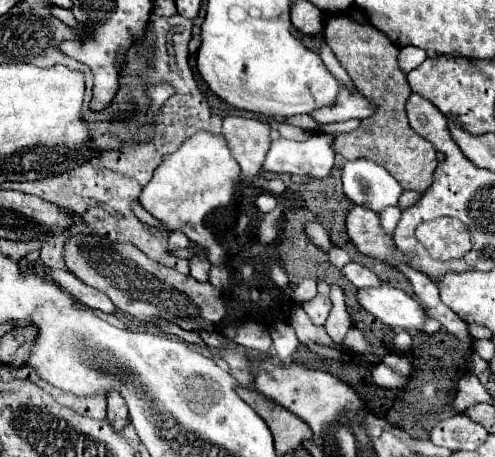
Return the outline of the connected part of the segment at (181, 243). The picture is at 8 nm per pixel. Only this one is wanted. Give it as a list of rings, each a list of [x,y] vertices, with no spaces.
[[[173,231],[169,235],[169,249],[171,251],[177,251],[177,249],[187,249],[191,247],[191,241],[187,239],[187,235],[183,235],[181,231]]]

